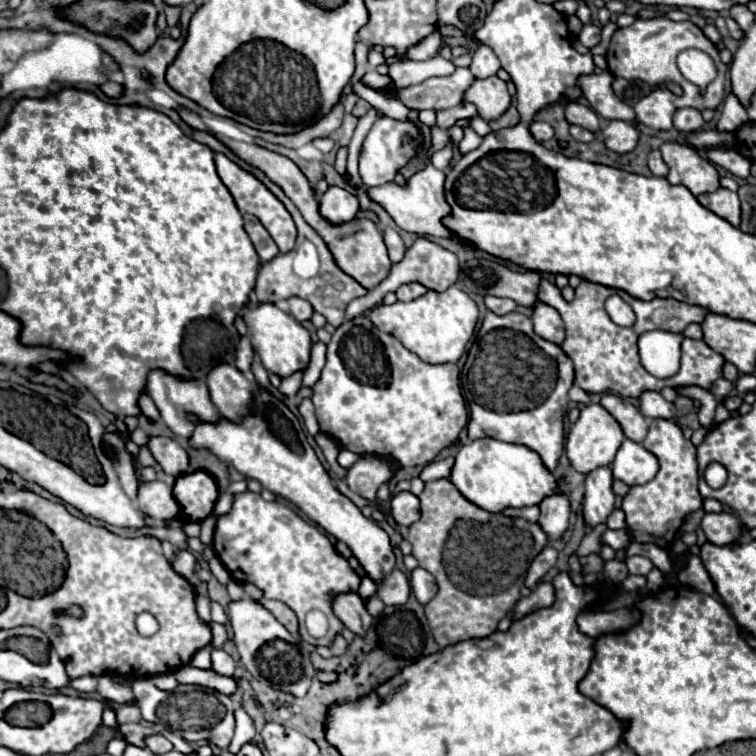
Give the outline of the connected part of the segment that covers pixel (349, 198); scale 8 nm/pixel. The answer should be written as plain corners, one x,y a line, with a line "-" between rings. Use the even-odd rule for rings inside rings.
329,187
319,199
319,215
331,225
341,225
353,221
359,211
359,201
353,193
341,187

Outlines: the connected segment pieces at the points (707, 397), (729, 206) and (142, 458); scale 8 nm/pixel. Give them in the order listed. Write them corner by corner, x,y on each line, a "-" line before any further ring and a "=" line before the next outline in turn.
681,387
679,393
685,395
685,397
691,397
691,399
699,399
701,401
699,423
703,427
710,429
711,425
715,423
715,411
718,405
714,395
701,387
=
719,187
713,193
699,195
697,201
703,207
707,207
709,211
713,211
715,215
727,219
733,227
739,227
739,223
741,223
741,209
739,209
739,197
737,197
737,193
733,193
733,191
725,189
725,187
=
146,445
140,447
137,461
142,467
152,467
156,472
161,471
160,465
155,461

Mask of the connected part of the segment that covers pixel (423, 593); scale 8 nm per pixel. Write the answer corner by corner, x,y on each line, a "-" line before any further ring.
417,567
417,569
411,573
411,589
413,589
417,601
425,605
425,603
429,603
429,601
437,595
435,577
433,577
429,571

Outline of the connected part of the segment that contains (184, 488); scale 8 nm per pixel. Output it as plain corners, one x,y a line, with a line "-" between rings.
193,471
177,477
173,497
181,507
181,515
191,521
203,521
217,501
217,485
205,471

